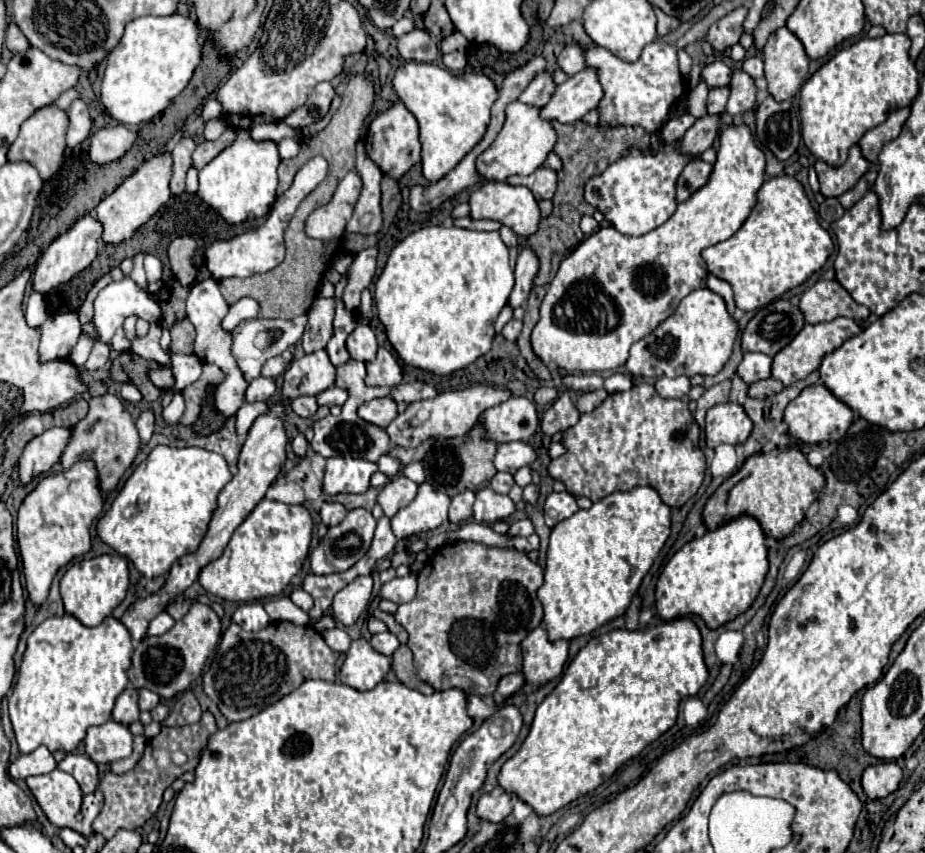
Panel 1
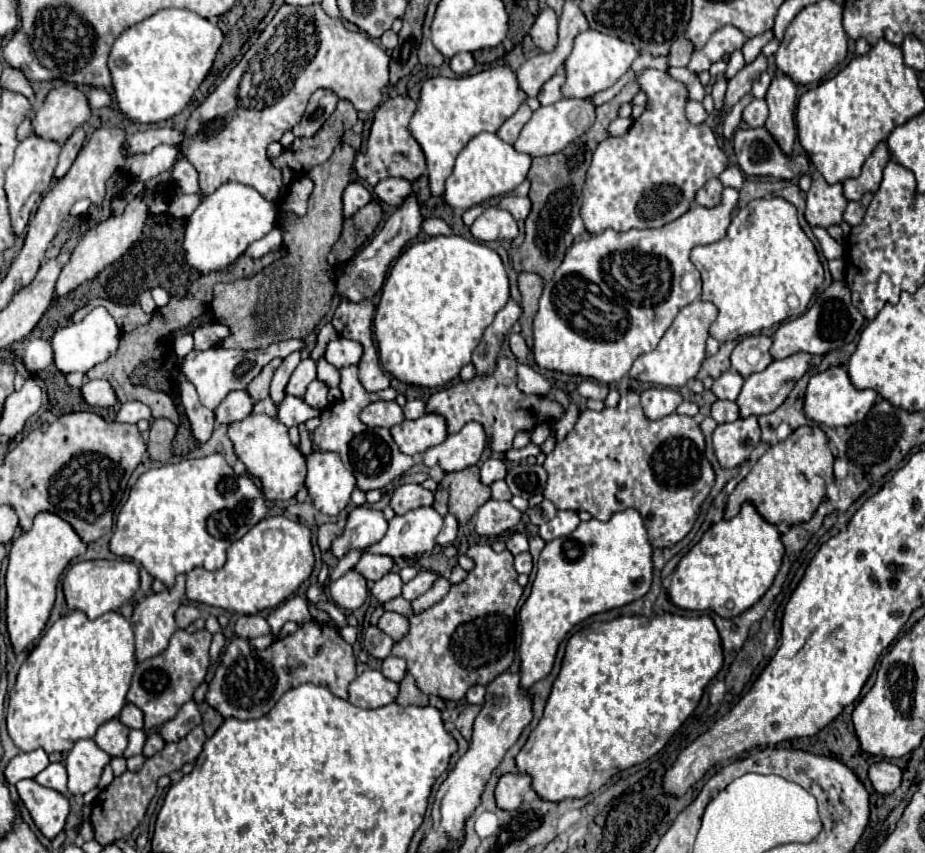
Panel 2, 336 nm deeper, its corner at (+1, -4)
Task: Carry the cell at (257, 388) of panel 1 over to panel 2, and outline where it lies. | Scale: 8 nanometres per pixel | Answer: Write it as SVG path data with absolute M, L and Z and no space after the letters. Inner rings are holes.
M231 391L221 405L215 409L217 421L229 425L233 421L243 421L253 411L253 399L247 395L247 391Z

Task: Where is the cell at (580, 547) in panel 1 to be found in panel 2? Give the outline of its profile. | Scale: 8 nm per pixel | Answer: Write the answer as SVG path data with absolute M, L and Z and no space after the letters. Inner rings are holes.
M625 509L611 515L609 521L589 519L581 521L573 533L567 537L559 537L549 541L541 555L539 555L539 569L537 577L533 581L533 589L529 599L523 603L519 611L521 619L521 687L529 689L539 679L547 677L553 669L553 661L559 649L559 643L565 639L565 635L583 619L603 613L609 609L623 607L635 599L641 599L653 579L653 549L641 519L641 513L637 509Z

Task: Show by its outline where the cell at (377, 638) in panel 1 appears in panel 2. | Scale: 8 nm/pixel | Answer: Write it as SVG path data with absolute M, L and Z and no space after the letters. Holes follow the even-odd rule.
M389 655L383 659L383 667L381 667L383 675L391 681L401 681L403 675L405 675L405 659L401 657L395 657L395 655Z

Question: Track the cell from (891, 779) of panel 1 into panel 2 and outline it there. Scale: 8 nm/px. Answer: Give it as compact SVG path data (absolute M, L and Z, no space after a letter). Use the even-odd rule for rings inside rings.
M881 761L869 767L869 779L877 793L893 793L901 785L901 769L895 763Z

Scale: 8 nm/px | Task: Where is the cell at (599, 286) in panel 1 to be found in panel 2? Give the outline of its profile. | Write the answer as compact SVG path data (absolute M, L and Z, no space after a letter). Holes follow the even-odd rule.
M725 187L715 207L707 209L693 203L685 215L659 229L629 229L625 233L607 229L585 241L575 241L555 271L553 281L545 283L539 311L533 319L535 363L541 369L591 377L601 383L613 383L627 375L641 353L657 347L679 309L701 299L701 275L693 263L689 263L689 253L695 245L715 243L727 235L731 213L738 201L739 191Z

